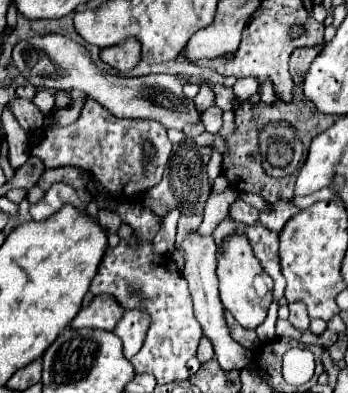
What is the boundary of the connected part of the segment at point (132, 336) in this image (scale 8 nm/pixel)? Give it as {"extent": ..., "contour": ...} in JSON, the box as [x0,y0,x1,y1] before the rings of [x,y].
{"extent":[114,309,150,359],"contour":[[[140,309],[126,311],[124,317],[120,319],[120,323],[116,325],[114,335],[120,337],[124,343],[124,357],[126,359],[134,357],[134,353],[140,351],[140,345],[146,337],[148,325],[150,325],[150,317],[148,317],[148,313],[140,311]]]}

